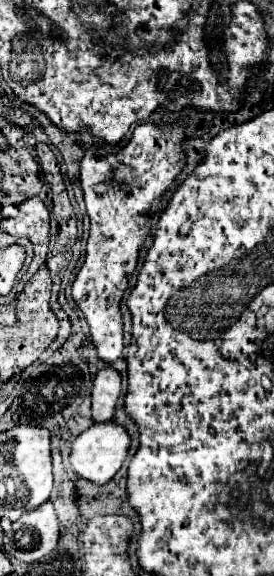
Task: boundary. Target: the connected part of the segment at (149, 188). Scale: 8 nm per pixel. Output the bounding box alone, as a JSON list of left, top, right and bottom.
[72,123,182,363]

